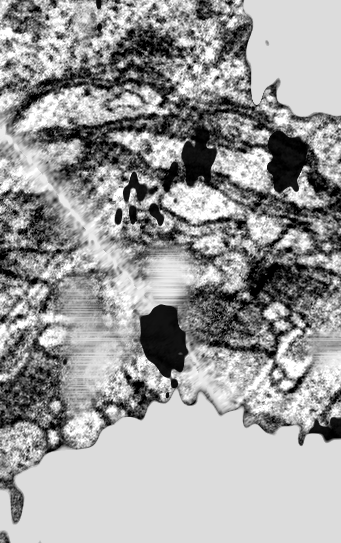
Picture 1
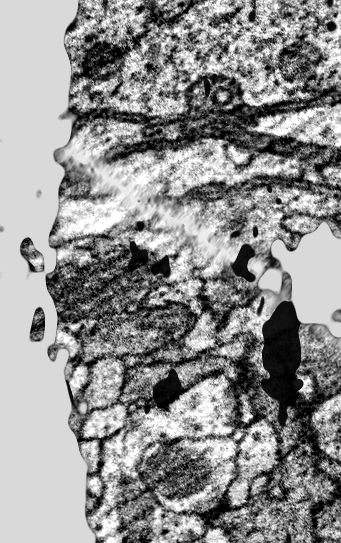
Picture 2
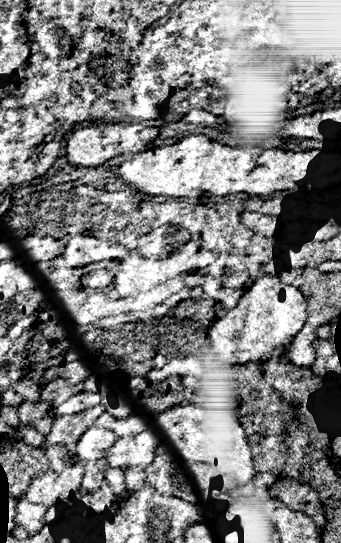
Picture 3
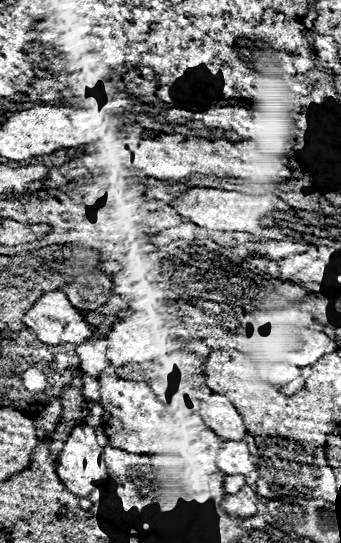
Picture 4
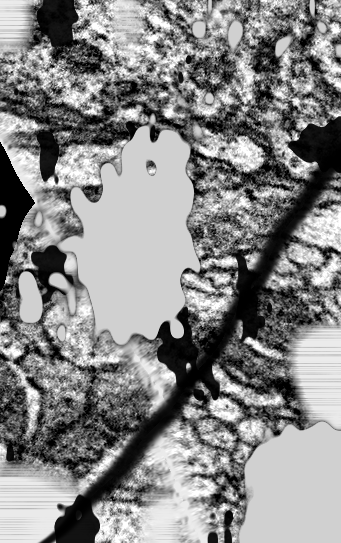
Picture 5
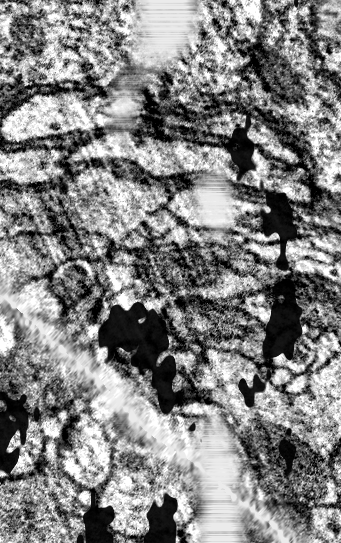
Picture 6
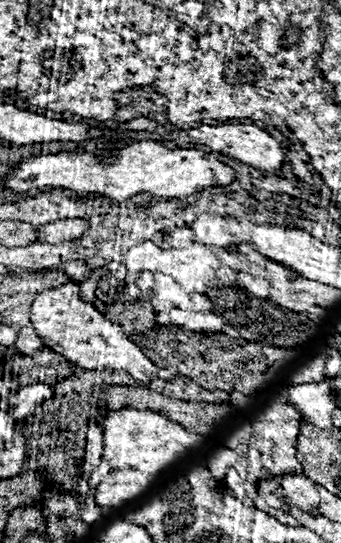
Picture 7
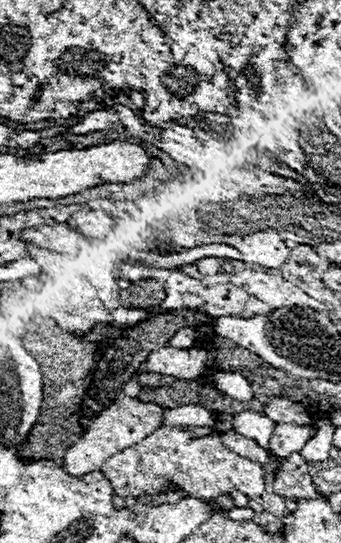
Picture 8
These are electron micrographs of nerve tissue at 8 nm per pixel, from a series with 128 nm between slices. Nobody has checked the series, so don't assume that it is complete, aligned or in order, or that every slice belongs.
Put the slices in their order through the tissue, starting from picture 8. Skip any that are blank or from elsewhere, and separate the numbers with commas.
8, 5, 3, 7, 2, 4, 6, 1

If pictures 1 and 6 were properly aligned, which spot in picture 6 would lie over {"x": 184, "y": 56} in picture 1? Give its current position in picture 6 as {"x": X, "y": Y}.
{"x": 186, "y": 60}

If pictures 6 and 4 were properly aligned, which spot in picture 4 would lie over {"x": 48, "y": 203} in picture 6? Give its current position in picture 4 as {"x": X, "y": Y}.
{"x": 56, "y": 217}

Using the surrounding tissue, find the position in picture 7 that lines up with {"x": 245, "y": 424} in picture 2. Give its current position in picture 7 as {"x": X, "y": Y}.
{"x": 102, "y": 445}

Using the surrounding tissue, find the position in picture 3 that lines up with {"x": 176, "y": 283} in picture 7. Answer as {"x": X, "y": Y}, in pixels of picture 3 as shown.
{"x": 159, "y": 280}

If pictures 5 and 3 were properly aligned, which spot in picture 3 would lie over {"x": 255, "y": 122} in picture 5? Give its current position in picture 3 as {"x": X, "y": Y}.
{"x": 86, "y": 121}

